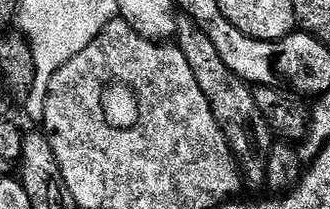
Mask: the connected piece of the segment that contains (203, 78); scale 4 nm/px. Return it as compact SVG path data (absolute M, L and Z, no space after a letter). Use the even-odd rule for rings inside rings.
M178 16L175 44L183 51L183 59L191 63L191 71L195 71L195 80L199 82L199 88L211 103L211 111L219 127L225 132L229 152L236 157L244 180L248 184L250 181L253 185L264 186L267 158L273 150L275 134L267 119L263 119L263 111L259 111L259 103L255 103L249 82L235 75L235 71L231 71L231 67L223 63L219 51L215 51L215 43L211 43L211 39L203 35L201 28L191 18Z

